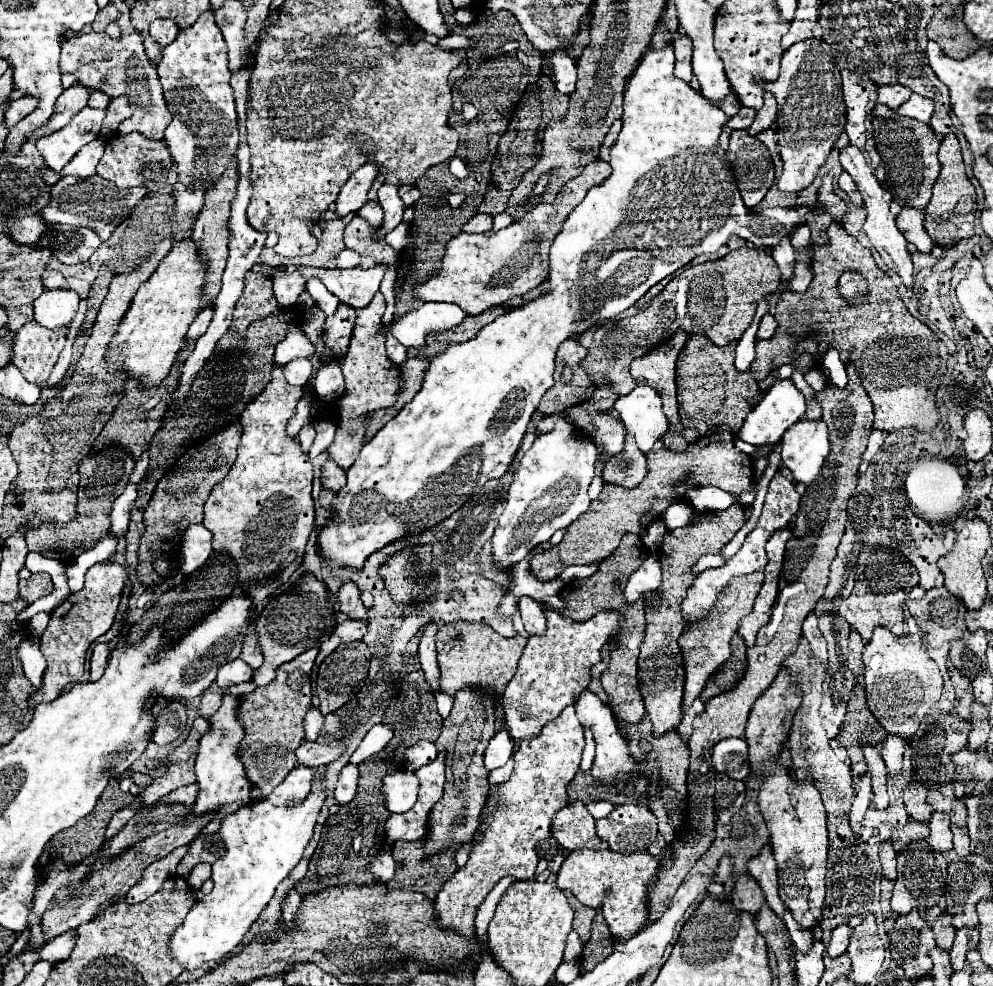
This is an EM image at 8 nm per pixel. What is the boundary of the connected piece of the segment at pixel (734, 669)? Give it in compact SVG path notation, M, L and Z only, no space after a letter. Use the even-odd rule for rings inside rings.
M735 633L733 641L731 641L731 659L727 659L727 663L723 663L723 667L719 667L719 671L715 671L715 675L711 675L711 679L705 683L705 687L699 695L703 703L723 691L733 689L735 683L739 683L739 679L745 675L745 667L747 667L745 651L747 651L747 647L745 647L743 639Z

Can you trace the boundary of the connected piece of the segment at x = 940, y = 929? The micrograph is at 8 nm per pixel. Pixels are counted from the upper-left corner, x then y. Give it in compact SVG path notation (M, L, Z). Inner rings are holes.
M941 915L935 923L933 923L933 933L935 933L935 941L941 949L949 951L953 945L953 937L955 937L955 929L951 923L949 915Z

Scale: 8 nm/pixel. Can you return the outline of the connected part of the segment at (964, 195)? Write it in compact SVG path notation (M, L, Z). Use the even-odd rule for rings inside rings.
M949 133L941 147L939 147L939 163L941 163L941 175L933 185L933 197L929 205L925 207L925 231L939 247L951 247L961 239L969 239L975 235L973 221L977 211L977 195L975 187L965 175L965 165L961 157L961 147L955 137L955 133Z

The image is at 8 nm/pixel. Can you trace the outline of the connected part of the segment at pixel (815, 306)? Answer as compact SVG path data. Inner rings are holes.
M833 223L833 225L829 225L829 229L825 233L829 237L829 243L825 247L823 245L815 247L815 263L813 263L815 277L809 285L809 289L805 293L783 293L779 297L777 311L775 311L775 319L779 323L779 329L771 339L757 341L757 357L751 363L753 377L757 381L763 381L769 375L771 367L793 363L803 353L809 353L813 357L815 365L821 367L821 357L827 353L827 349L833 347L839 351L845 365L847 363L855 365L859 379L873 401L873 411L875 411L873 427L875 429L897 431L903 427L915 427L917 431L929 433L939 421L939 411L935 407L935 391L945 375L945 365L947 365L945 343L923 321L915 319L907 311L907 307L903 305L891 277L877 267L877 263L873 261L873 255L867 247L863 247L857 239L853 239L841 225ZM847 269L859 271L861 275L865 275L865 279L869 283L871 297L867 297L867 303L863 303L863 307L861 305L847 307L847 304L837 293L837 279Z

